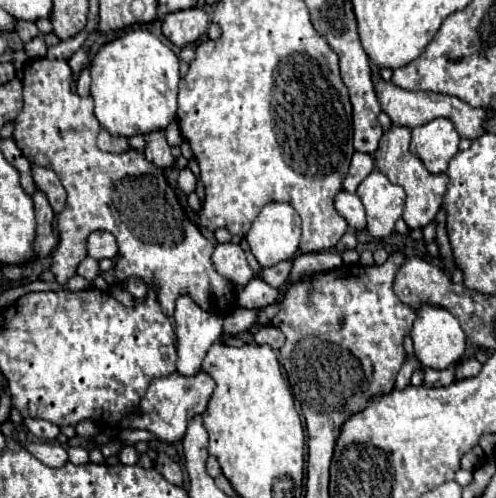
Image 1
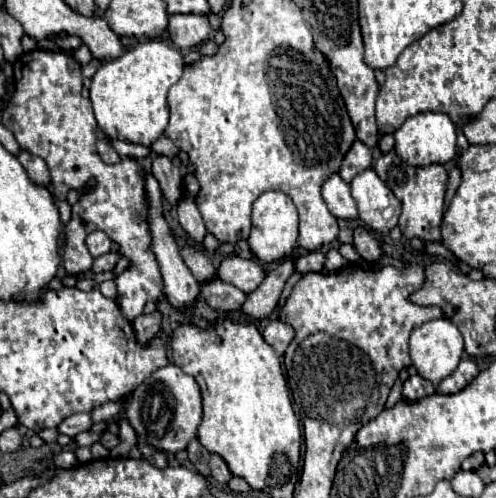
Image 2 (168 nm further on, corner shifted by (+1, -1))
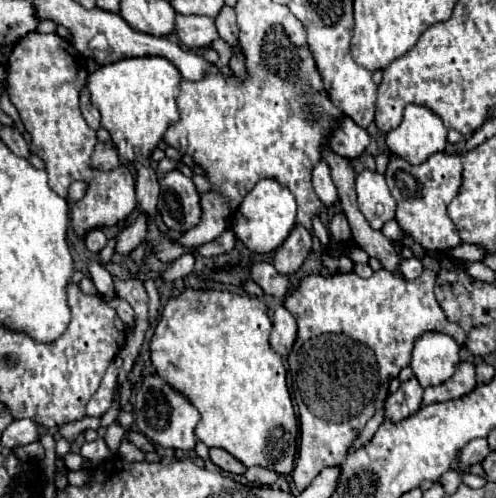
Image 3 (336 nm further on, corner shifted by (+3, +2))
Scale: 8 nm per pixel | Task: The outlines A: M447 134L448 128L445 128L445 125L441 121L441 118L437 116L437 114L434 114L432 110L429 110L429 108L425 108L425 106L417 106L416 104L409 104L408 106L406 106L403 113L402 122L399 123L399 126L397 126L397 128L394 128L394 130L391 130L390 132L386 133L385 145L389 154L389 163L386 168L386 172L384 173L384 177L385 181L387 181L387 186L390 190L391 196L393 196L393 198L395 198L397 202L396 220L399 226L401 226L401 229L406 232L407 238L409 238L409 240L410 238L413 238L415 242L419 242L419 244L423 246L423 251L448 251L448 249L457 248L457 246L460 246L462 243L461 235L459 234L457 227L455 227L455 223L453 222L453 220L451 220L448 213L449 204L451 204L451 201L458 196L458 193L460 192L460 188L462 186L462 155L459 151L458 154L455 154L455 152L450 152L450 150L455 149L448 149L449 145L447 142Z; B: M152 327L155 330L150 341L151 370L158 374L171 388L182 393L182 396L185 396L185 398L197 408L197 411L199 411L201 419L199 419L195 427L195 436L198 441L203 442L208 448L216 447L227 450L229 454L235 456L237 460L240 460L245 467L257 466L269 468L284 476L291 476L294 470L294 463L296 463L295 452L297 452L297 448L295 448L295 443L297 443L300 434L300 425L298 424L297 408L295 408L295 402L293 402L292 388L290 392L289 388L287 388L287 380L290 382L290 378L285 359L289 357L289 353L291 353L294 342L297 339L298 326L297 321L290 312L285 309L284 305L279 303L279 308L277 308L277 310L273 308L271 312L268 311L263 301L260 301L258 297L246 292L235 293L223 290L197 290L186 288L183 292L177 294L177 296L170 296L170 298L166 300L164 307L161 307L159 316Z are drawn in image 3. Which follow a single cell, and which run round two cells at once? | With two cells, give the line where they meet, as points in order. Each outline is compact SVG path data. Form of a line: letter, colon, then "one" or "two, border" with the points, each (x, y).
A: two, border (447, 149), (437, 151), (417, 164), (410, 163), (399, 155), (389, 155)
B: two, border (272, 312), (269, 344), (284, 360)

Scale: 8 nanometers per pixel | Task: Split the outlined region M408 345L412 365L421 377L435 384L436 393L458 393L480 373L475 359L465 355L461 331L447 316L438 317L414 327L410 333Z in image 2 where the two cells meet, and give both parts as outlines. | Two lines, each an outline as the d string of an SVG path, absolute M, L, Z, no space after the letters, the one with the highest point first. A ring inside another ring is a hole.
M447 316L438 317L414 327L410 333L408 345L412 365L421 377L431 381L435 386L455 371L465 355L463 335Z
M464 355L455 371L438 383L436 393L458 393L458 391L461 391L461 389L469 385L478 373L480 373L480 370L478 369L478 365L476 365L475 359Z

